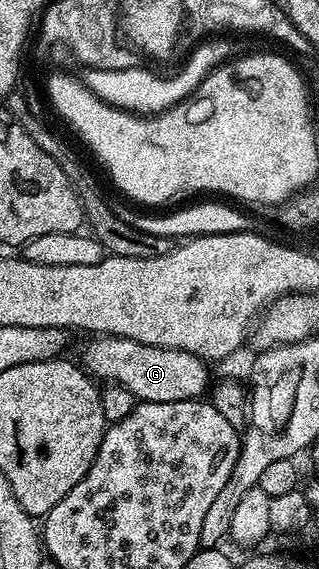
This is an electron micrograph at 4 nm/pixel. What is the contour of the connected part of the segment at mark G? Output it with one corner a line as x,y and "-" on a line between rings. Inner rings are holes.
98,334
87,340
90,341
82,348
81,367
95,381
126,388
134,395
135,401
184,402
201,397
211,387
207,361
196,354
171,348
153,348
123,336

